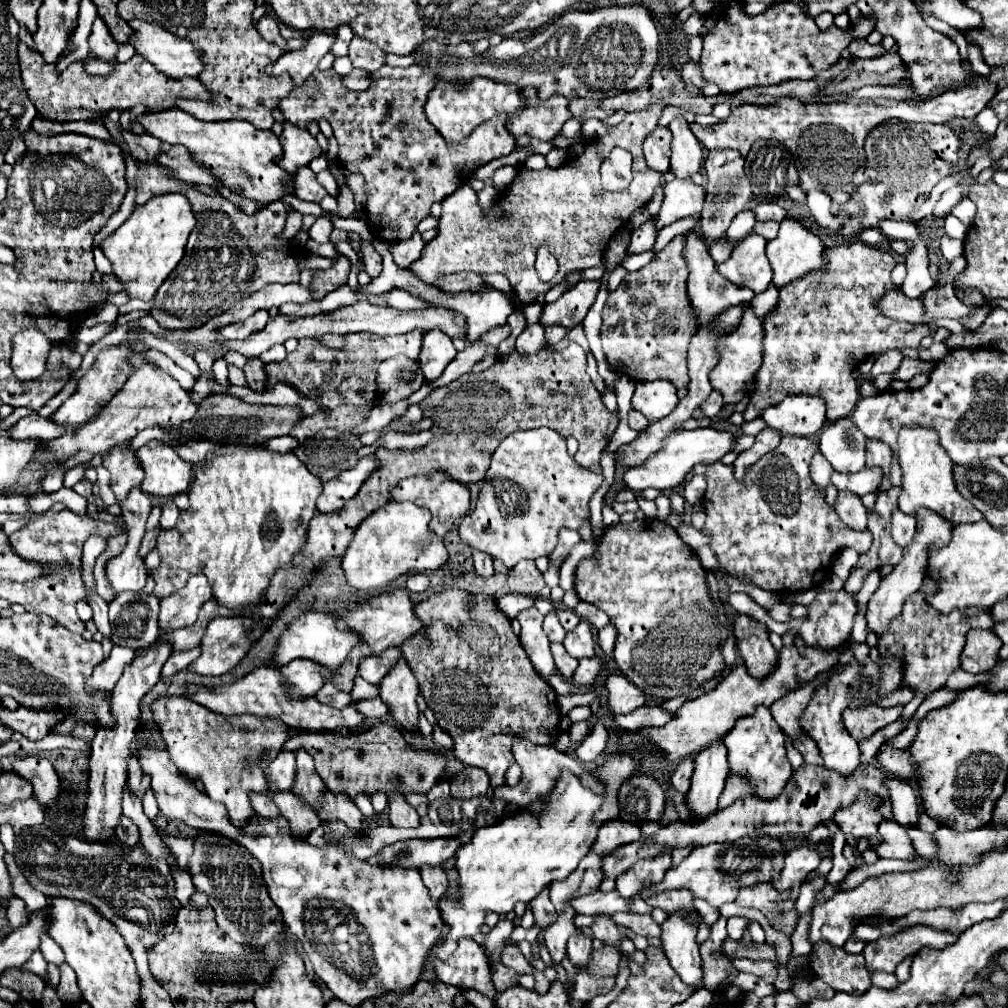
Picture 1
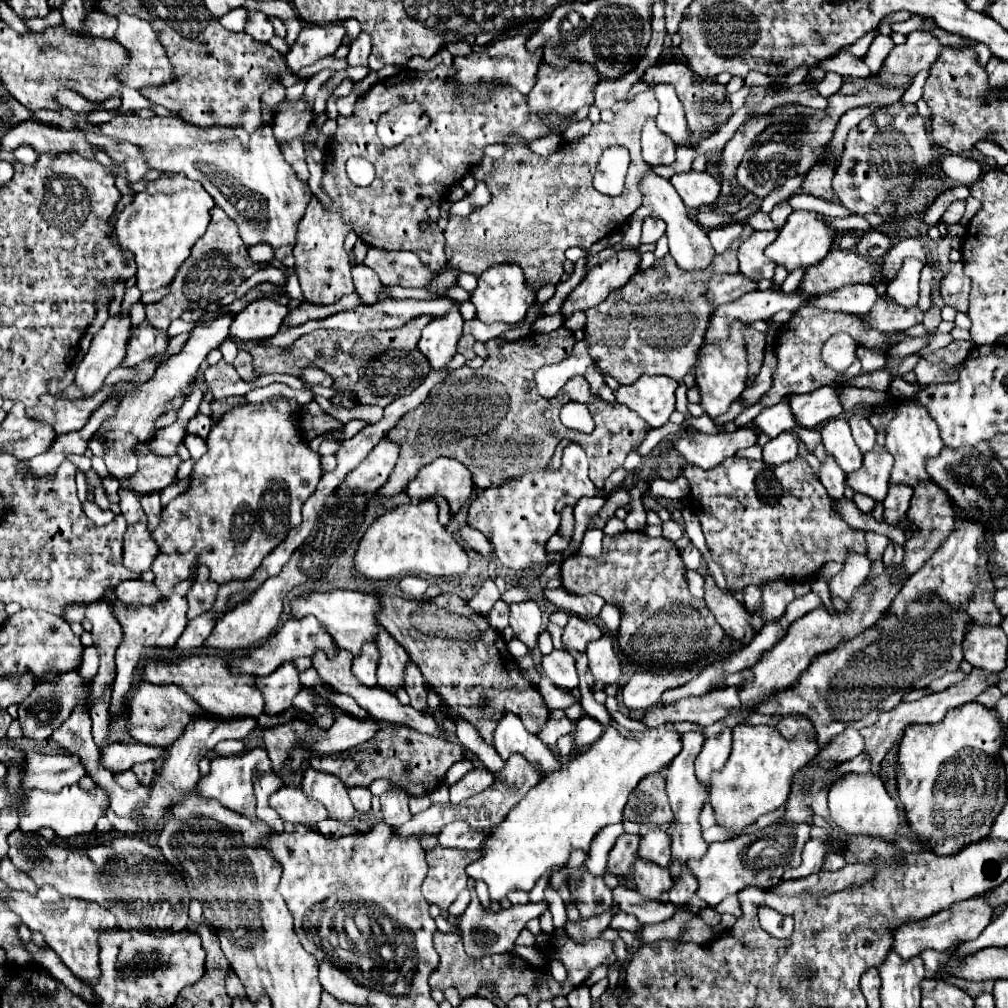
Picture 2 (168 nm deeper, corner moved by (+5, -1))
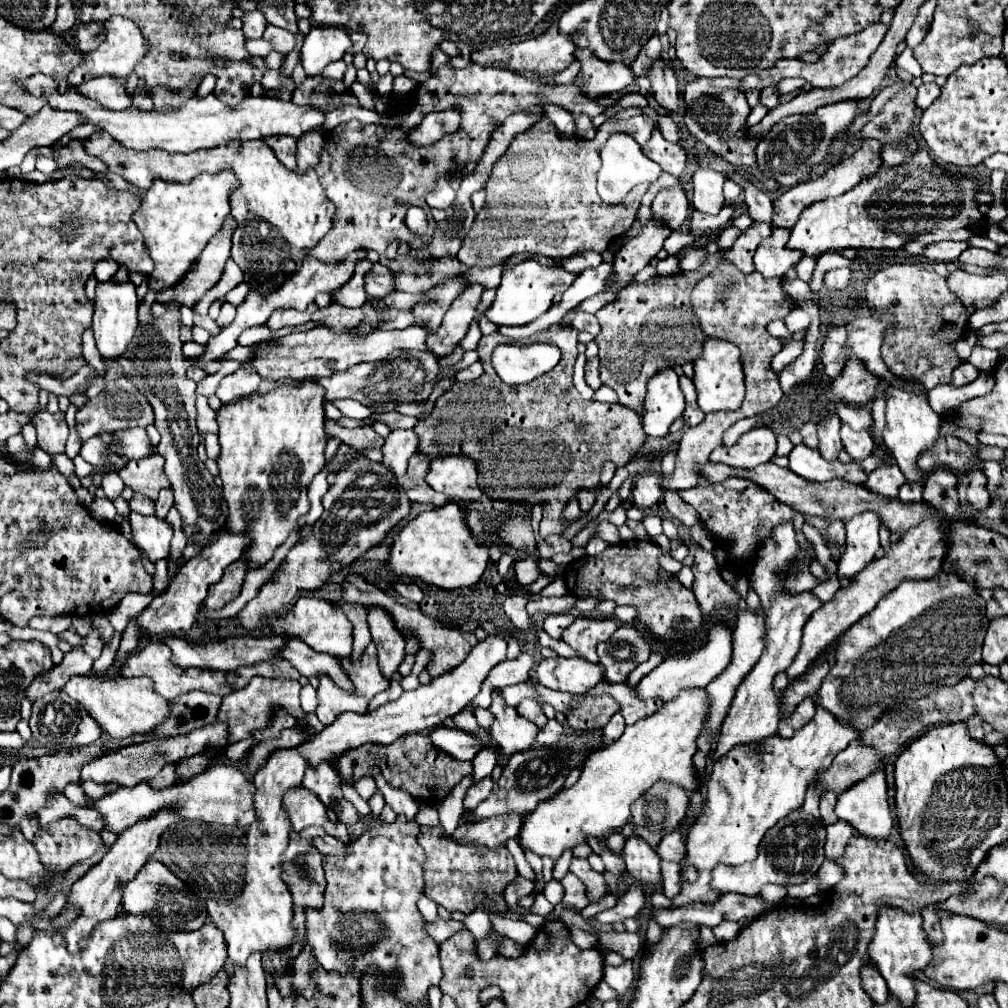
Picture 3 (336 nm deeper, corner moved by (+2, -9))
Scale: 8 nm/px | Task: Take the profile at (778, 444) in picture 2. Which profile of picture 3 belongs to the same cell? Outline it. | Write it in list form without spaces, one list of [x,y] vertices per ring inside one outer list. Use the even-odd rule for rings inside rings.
[[[804,443],[796,445],[790,451],[790,469],[808,479],[808,481],[830,481],[830,479],[846,479],[850,483],[862,485],[866,481],[866,475],[878,467],[878,463],[890,463],[892,457],[886,449],[872,451],[870,459],[864,459],[862,463],[842,463],[840,459],[834,459],[834,463],[826,463],[822,459],[818,449],[810,449]]]

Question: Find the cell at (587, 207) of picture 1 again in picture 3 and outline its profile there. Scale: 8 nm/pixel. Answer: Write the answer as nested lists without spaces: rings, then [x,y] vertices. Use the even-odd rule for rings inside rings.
[[[636,115],[630,117],[626,121],[608,121],[602,127],[598,127],[598,135],[596,139],[588,141],[588,139],[580,139],[580,137],[564,137],[558,133],[556,125],[544,117],[536,127],[532,127],[532,131],[518,135],[512,145],[508,147],[508,151],[498,159],[498,163],[494,165],[490,183],[508,183],[506,189],[506,197],[504,191],[500,195],[488,193],[488,201],[486,201],[486,213],[484,217],[476,217],[472,223],[472,229],[468,231],[466,239],[462,241],[462,247],[458,251],[458,261],[466,267],[494,267],[494,265],[502,265],[508,257],[522,253],[522,251],[530,251],[530,253],[542,253],[546,257],[570,257],[576,255],[580,251],[598,251],[602,253],[604,249],[610,247],[610,243],[618,237],[624,237],[626,231],[632,227],[642,195],[644,195],[644,185],[642,187],[634,187],[624,203],[618,205],[608,205],[602,203],[602,199],[598,199],[596,190],[597,173],[601,166],[598,151],[604,145],[604,141],[608,139],[610,131],[624,131],[628,135],[632,135],[640,145],[646,145],[646,141],[650,139],[650,133],[654,129],[654,121],[648,115]]]

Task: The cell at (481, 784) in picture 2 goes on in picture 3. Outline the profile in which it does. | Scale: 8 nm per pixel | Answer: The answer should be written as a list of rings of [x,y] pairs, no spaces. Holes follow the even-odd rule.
[[[486,777],[486,779],[470,785],[468,791],[466,791],[466,797],[464,797],[464,809],[466,809],[466,811],[472,811],[482,799],[486,799],[486,797],[490,795],[492,785],[494,785],[492,777]]]

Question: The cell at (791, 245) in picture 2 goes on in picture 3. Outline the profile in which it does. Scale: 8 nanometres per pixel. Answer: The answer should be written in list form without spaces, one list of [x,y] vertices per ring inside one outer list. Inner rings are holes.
[[[918,149],[906,163],[880,169],[844,195],[810,205],[792,227],[788,247],[804,251],[804,255],[820,255],[846,247],[896,251],[908,241],[922,245],[944,239],[964,241],[982,235],[986,227],[986,219],[974,199],[978,189],[976,177],[952,175],[936,165],[926,149]]]

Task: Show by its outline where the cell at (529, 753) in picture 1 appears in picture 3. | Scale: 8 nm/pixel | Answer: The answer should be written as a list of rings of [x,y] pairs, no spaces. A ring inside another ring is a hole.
[[[494,689],[492,693],[492,705],[488,711],[494,715],[490,735],[500,745],[504,755],[534,747],[538,727],[534,723],[528,723],[528,719],[522,719],[516,707],[506,705],[498,689]]]

